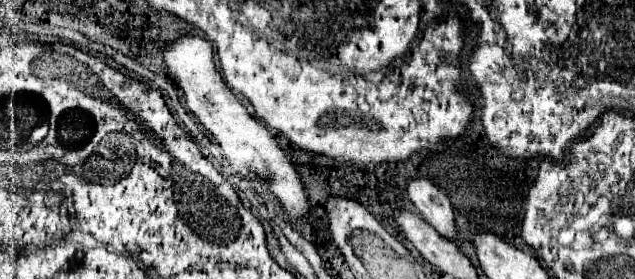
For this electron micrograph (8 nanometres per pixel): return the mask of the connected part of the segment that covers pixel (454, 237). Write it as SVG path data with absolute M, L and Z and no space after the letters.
M412 179L408 181L408 195L426 223L434 225L434 229L448 241L458 241L458 227L454 223L454 209L450 199L428 179Z

